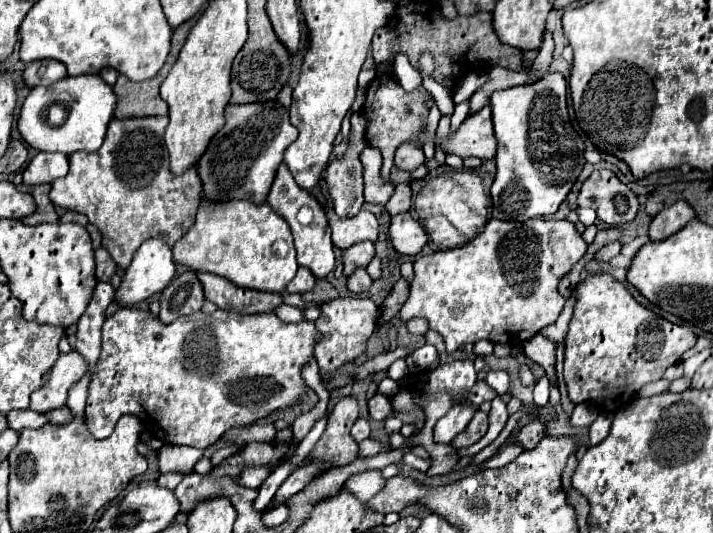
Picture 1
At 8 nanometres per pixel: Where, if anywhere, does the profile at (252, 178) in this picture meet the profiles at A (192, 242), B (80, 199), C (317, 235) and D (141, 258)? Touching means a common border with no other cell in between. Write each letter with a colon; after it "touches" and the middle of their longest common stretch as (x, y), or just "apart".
A: touches (234, 199)
B: touches (200, 181)
C: touches (272, 182)
D: apart

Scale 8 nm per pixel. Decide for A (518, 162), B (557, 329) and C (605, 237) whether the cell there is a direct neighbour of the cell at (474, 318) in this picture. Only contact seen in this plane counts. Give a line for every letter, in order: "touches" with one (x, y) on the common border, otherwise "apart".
A: touches (519, 222)
B: touches (555, 319)
C: touches (585, 252)

